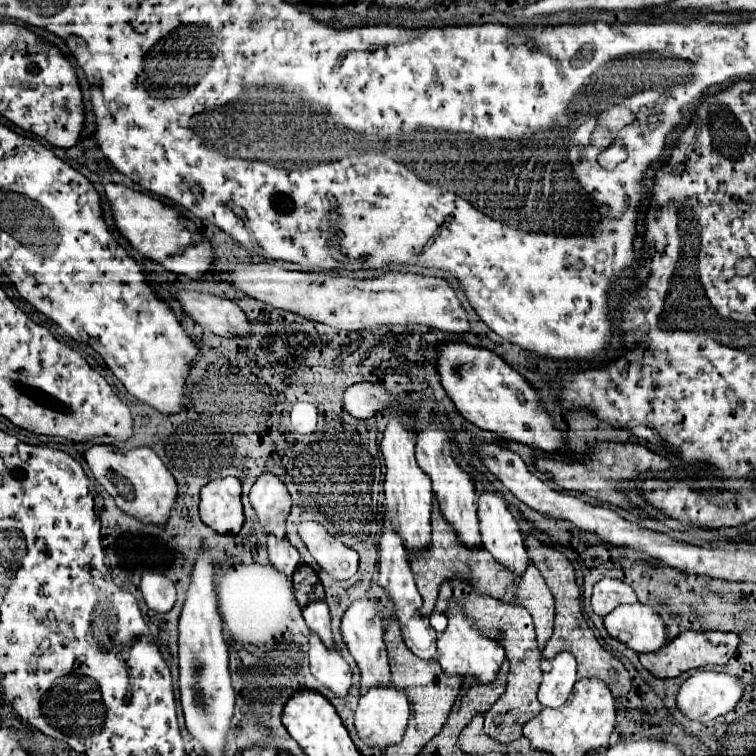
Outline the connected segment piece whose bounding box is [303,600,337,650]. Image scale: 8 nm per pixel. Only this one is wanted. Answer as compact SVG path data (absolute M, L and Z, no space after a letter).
M321 600L321 602L311 602L311 604L303 610L303 618L305 618L309 630L315 632L327 648L337 650L335 640L333 640L333 634L331 634L331 622L329 622L327 602L323 602L323 600Z

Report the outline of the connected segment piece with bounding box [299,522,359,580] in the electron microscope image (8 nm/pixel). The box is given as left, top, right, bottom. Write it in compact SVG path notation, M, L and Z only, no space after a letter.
M305 522L299 528L299 536L315 562L335 580L347 580L357 572L359 556L355 550L347 548L333 534L329 534L317 522Z

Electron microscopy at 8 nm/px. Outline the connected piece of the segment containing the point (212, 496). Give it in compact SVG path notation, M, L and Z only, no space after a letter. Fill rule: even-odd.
M227 476L211 480L201 488L199 502L201 520L219 534L237 534L243 526L241 506L241 482Z

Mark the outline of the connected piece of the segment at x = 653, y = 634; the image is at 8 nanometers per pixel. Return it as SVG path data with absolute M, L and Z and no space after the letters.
M641 602L617 606L617 610L605 616L605 628L609 636L617 638L635 652L657 652L665 646L667 626L663 618Z

